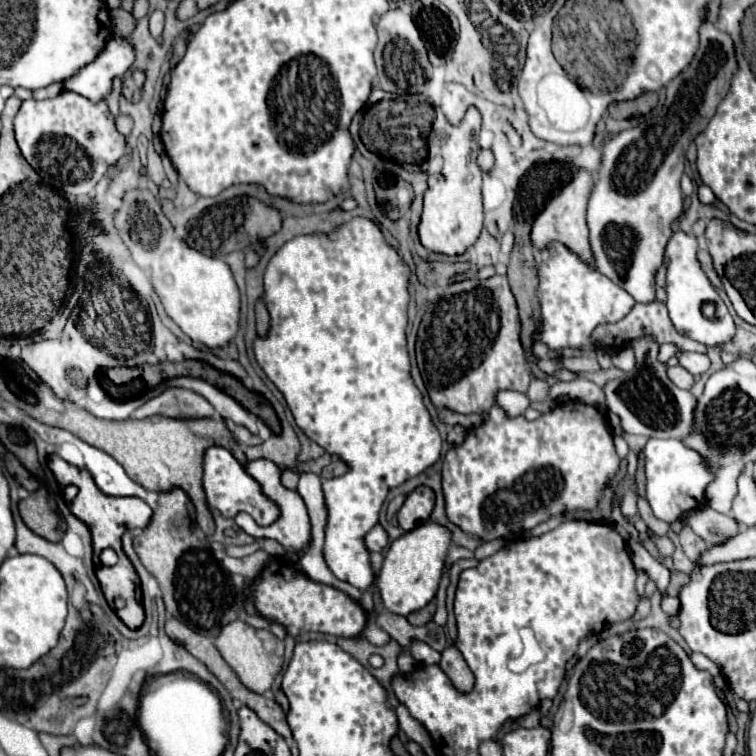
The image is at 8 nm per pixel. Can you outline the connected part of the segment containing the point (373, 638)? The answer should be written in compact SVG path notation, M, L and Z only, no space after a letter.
M367 614L367 624L363 628L363 638L369 640L371 644L375 644L375 646L383 646L383 644L389 642L389 634L375 624L375 620L373 620L371 614Z

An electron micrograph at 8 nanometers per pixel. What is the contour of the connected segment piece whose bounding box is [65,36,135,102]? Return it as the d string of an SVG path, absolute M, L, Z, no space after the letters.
M111 36L105 52L99 54L95 62L65 80L65 90L73 90L91 102L99 102L113 90L113 80L123 78L133 62L135 48L127 40L121 40L121 36Z

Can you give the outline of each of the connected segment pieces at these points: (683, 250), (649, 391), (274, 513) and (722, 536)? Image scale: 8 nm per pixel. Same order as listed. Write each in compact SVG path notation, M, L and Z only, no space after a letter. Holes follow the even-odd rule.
M673 232L667 250L665 250L665 258L669 260L667 266L667 308L669 308L669 318L675 326L675 330L679 334L685 334L687 338L693 338L705 346L717 346L721 348L725 342L731 342L735 336L735 322L725 306L725 302L721 300L721 296L715 292L715 288L711 286L709 278L705 276L705 272L701 270L699 262L697 262L697 238L685 234L685 232ZM713 302L715 304L715 316L709 320L703 316L703 304Z
M639 338L631 346L637 354L637 366L631 372L625 372L621 378L609 380L603 386L609 410L621 418L621 428L625 432L651 438L687 436L693 428L695 396L689 390L681 390L669 382L665 374L665 364L657 362L659 346L651 338Z
M213 446L205 452L203 458L203 486L207 494L207 504L211 508L219 508L223 516L235 518L237 512L247 512L257 524L273 524L279 516L279 508L271 502L259 488L259 484L245 472L245 468L233 458L233 454L225 448Z
M701 506L697 510L691 510L685 516L685 524L697 534L701 536L709 546L713 544L721 544L727 538L737 534L737 522L725 514L715 512L709 506Z

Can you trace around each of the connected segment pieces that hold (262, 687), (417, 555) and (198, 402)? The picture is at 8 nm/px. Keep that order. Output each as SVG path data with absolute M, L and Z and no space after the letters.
M241 620L231 622L221 630L219 638L215 640L215 646L227 660L227 664L233 668L233 672L239 676L241 684L255 694L263 694L265 690L269 690L275 676L283 668L283 642L275 638L271 632L257 630Z
M425 522L415 530L403 534L389 546L383 566L375 576L375 586L381 592L381 600L387 612L409 616L411 612L423 608L435 596L443 574L443 560L449 544L451 544L451 534L447 532L447 528L433 522L429 524Z
M171 388L159 394L157 398L151 398L141 408L137 408L131 418L143 420L149 416L169 416L169 418L205 418L213 416L213 406L199 394L183 390L183 388Z

